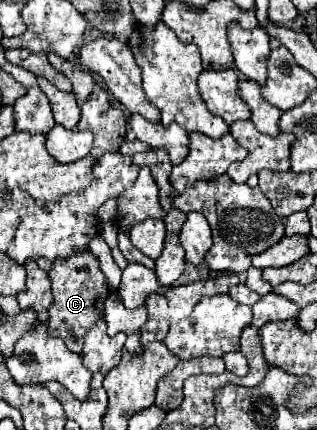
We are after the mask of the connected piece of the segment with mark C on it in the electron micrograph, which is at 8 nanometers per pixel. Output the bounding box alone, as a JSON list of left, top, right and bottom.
[48,250,110,354]

